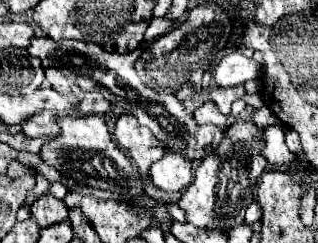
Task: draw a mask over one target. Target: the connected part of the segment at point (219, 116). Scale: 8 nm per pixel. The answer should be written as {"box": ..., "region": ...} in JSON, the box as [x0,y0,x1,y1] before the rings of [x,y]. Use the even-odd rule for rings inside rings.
{"box":[193,101,231,129],"region":[[[205,101],[201,107],[197,107],[195,113],[193,113],[193,117],[195,117],[195,121],[197,121],[199,125],[213,123],[213,125],[217,125],[217,127],[221,127],[221,129],[227,129],[227,127],[231,125],[231,119],[225,117],[225,115],[217,109],[217,105],[215,105],[213,101]]]}

